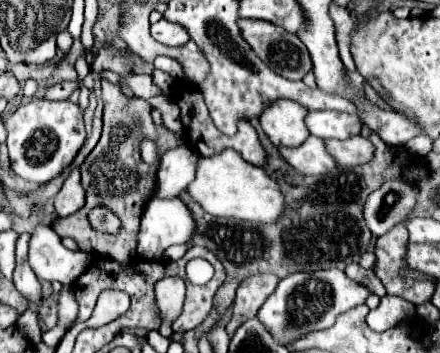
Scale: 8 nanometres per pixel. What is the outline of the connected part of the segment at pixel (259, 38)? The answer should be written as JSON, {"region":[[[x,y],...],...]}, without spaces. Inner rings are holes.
{"region":[[[240,20],[244,40],[280,76],[302,80],[312,70],[308,48],[296,34],[264,20]]]}

